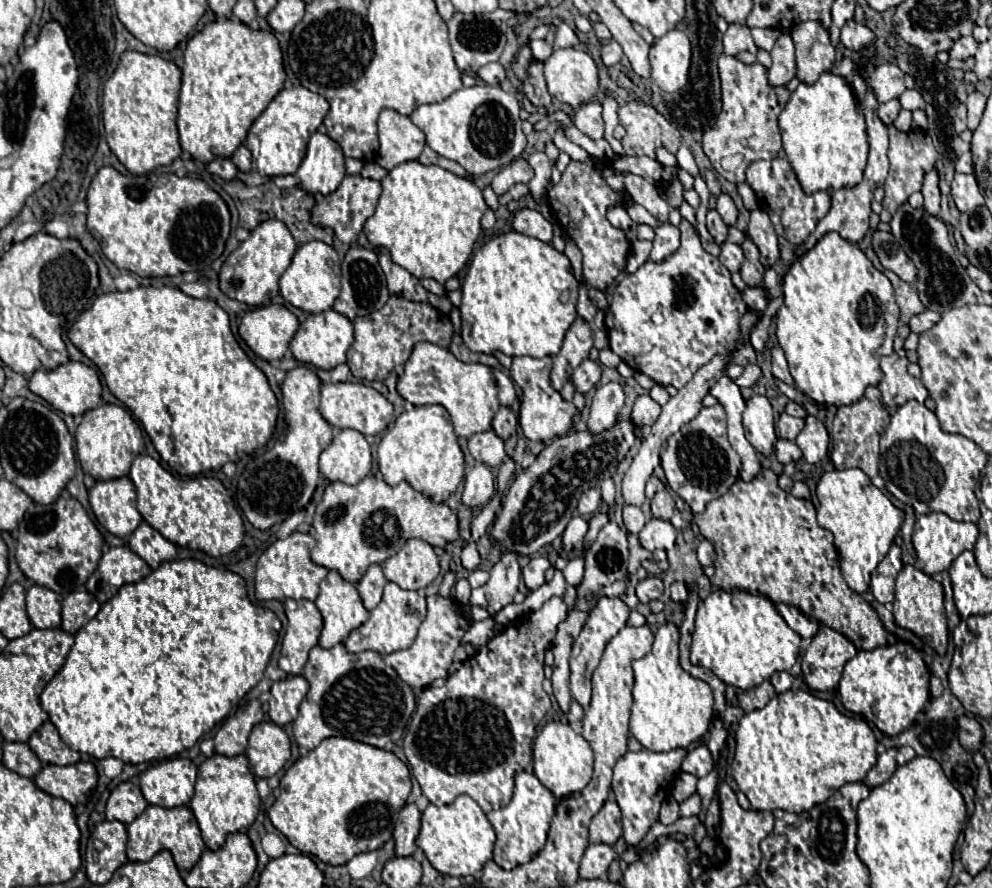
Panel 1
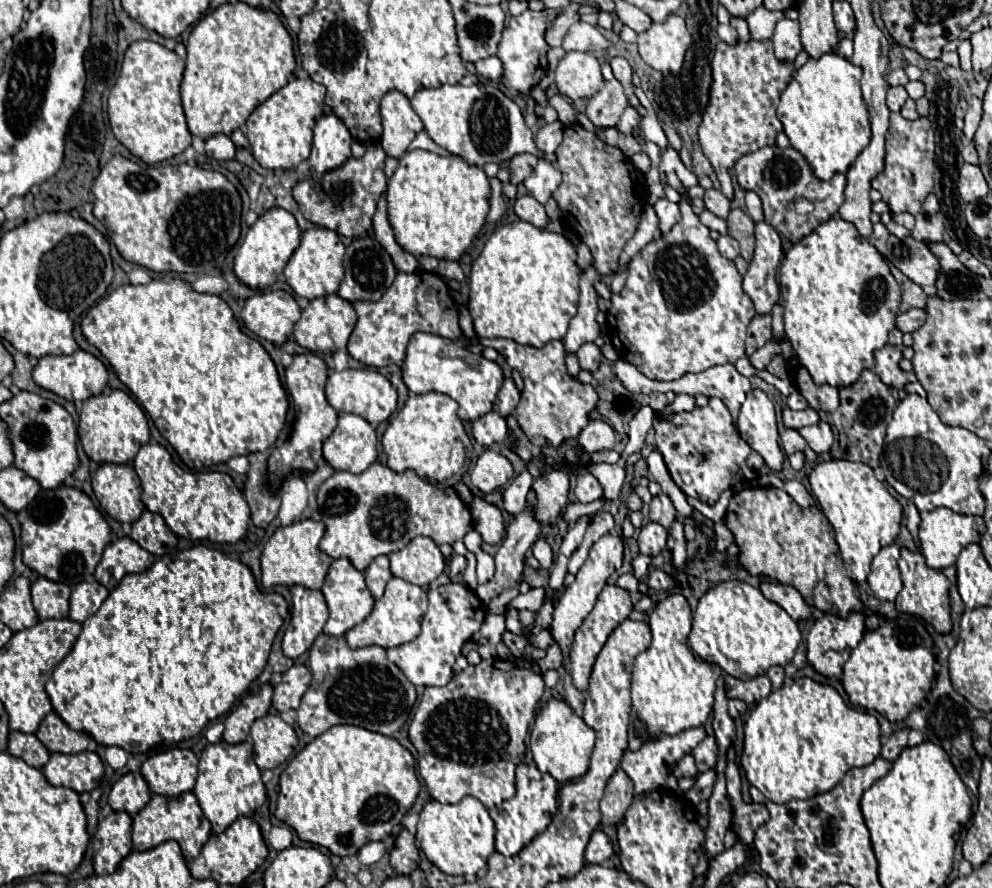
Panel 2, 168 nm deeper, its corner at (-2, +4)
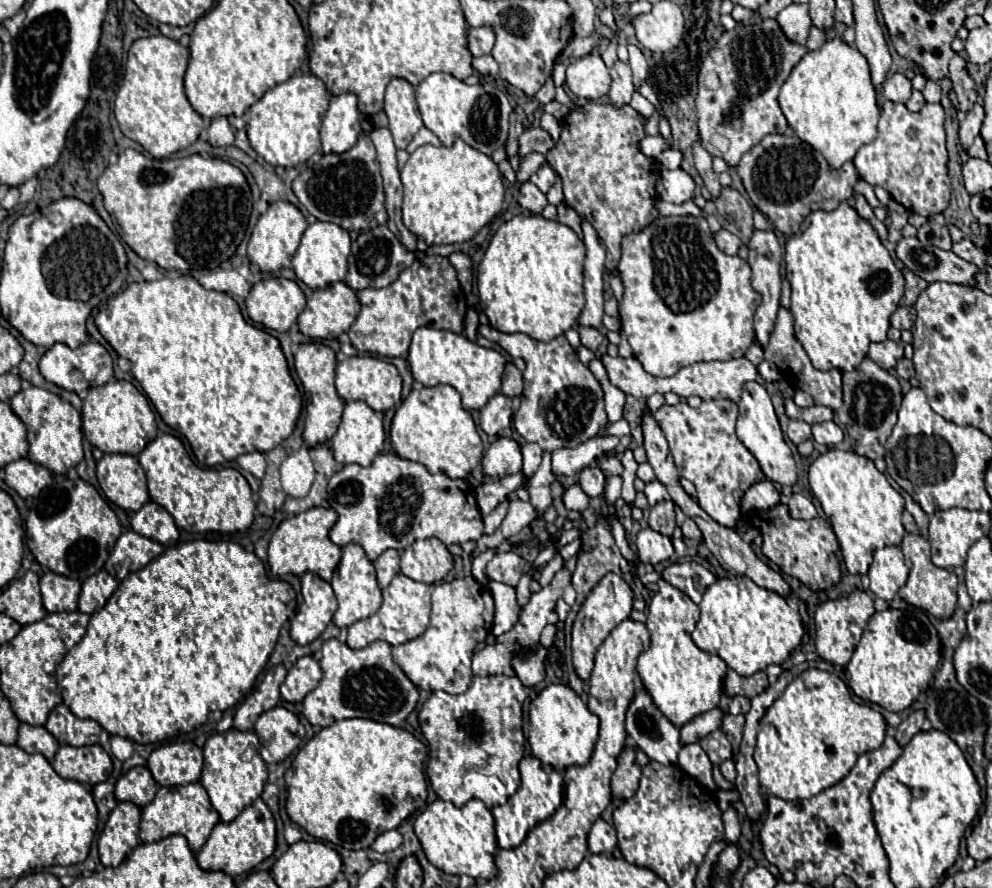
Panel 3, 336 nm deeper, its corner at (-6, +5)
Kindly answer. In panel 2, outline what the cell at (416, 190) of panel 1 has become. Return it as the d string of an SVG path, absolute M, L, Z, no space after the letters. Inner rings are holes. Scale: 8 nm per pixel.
M415 149L405 153L399 159L399 167L393 173L393 177L387 183L387 201L389 201L389 221L395 231L397 243L413 253L415 257L419 255L431 255L437 259L451 259L457 261L463 251L471 245L475 235L485 223L485 217L489 213L489 197L491 197L491 187L489 187L489 177L485 171L477 165L469 165L463 157L459 155L449 155L441 157L431 151Z

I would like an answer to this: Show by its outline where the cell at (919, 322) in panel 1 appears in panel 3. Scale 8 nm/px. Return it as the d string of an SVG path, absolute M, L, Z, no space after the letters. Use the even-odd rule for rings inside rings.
M899 306L899 308L895 310L895 314L891 316L891 326L893 326L893 328L911 330L915 318L917 318L917 310L915 310L913 306Z

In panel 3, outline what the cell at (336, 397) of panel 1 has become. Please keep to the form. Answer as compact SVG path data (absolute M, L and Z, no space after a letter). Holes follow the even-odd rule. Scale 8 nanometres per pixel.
M353 356L353 358L345 358L343 362L339 362L337 372L335 372L335 388L337 394L345 400L345 402L353 402L353 400L361 400L365 402L369 408L373 408L375 412L387 412L389 408L399 406L402 400L402 379L397 372L397 368L393 364L387 364L385 360L373 358L373 356Z

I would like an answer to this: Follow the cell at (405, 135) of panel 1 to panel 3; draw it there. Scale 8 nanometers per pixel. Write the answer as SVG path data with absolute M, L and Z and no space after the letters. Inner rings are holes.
M401 78L389 82L385 92L385 114L389 118L389 130L393 134L395 146L407 148L417 130L423 126L415 102L415 88L409 82Z

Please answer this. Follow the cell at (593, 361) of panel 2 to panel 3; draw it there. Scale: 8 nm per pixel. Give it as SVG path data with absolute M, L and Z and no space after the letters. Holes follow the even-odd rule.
M577 326L577 332L581 336L581 344L585 348L589 348L591 352L597 352L597 348L601 346L603 342L603 334L599 330L591 330L591 328L583 328L583 326Z

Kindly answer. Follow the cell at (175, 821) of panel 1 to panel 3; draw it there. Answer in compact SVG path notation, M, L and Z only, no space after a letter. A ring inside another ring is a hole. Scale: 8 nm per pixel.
M199 782L187 786L173 786L173 788L159 788L157 796L151 804L141 808L141 824L139 824L139 838L143 842L157 842L171 834L181 834L187 838L193 852L197 852L207 836L211 834L213 826L219 822L217 810L211 806L205 788Z

